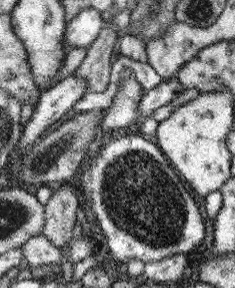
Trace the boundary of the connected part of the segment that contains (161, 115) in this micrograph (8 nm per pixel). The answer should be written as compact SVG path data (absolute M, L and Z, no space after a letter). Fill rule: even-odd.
M132 74L120 76L114 102L106 110L106 116L102 120L104 132L118 132L118 130L126 132L130 126L140 126L144 120L154 120L160 124L162 120L166 120L172 114L174 106L164 104L162 108L154 110L150 116L144 116L140 112L140 100L142 100L144 92L146 90L142 90L142 86L136 82L136 78Z

